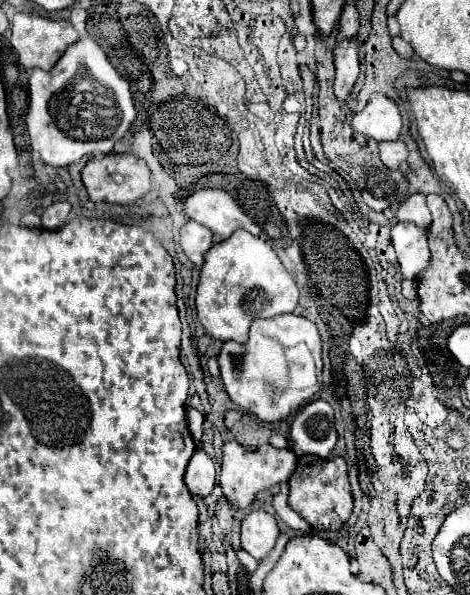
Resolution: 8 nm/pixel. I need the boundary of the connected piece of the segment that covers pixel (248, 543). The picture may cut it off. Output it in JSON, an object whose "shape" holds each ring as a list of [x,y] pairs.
{"shape":[[[254,510],[242,520],[242,548],[258,562],[268,556],[278,536],[276,518],[264,510]]]}

